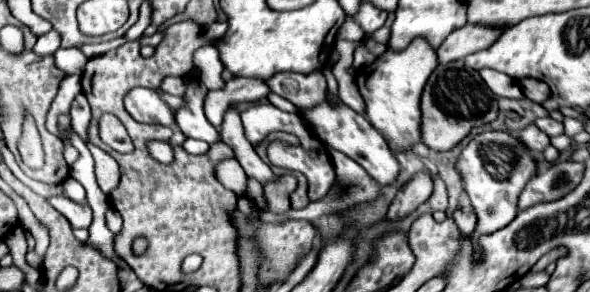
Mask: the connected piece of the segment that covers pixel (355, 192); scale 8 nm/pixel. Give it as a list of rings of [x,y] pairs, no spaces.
[[[326,146],[328,152],[330,152],[330,158],[334,162],[334,168],[336,168],[336,180],[334,180],[334,186],[330,188],[328,196],[322,198],[322,200],[316,200],[316,202],[310,202],[306,208],[302,210],[294,210],[290,208],[288,212],[284,212],[282,216],[274,216],[272,222],[282,222],[282,220],[308,220],[308,222],[314,222],[318,220],[320,216],[326,216],[326,212],[334,212],[334,208],[348,208],[348,206],[358,206],[362,202],[372,202],[372,200],[378,200],[382,196],[382,188],[380,184],[370,176],[366,174],[364,168],[360,168],[358,162],[350,160],[346,154]]]

